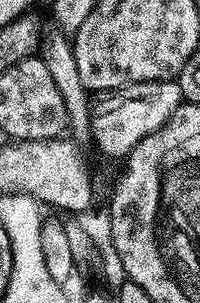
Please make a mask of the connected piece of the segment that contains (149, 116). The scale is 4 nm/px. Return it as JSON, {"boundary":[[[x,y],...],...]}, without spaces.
{"boundary":[[[160,80],[158,82],[130,82],[112,93],[104,102],[97,101],[91,116],[92,139],[105,153],[122,159],[131,153],[145,136],[157,132],[175,114],[183,102],[183,93],[178,81]]]}

